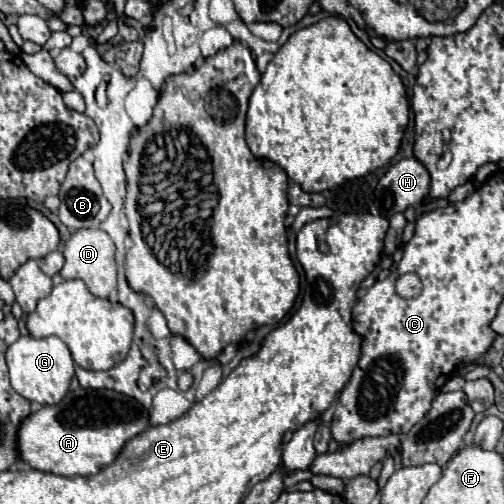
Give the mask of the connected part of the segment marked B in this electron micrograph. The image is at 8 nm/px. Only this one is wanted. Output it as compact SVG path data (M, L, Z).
M76 158L70 168L68 168L68 174L66 174L66 180L62 182L60 186L60 192L58 192L58 198L60 198L60 210L58 210L58 218L62 220L62 224L66 224L68 228L98 228L100 222L106 220L106 216L110 214L112 206L110 202L106 200L106 196L102 194L102 188L100 188L100 182L96 180L94 176L94 168L88 160L84 158Z

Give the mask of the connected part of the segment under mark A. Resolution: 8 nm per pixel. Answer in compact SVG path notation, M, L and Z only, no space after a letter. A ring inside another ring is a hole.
M84 390L68 392L56 406L44 406L18 430L20 456L36 470L60 476L90 476L104 470L116 460L124 442L138 436L148 428L148 410L132 408L142 406L138 400L112 390ZM122 406L122 408L118 408Z

